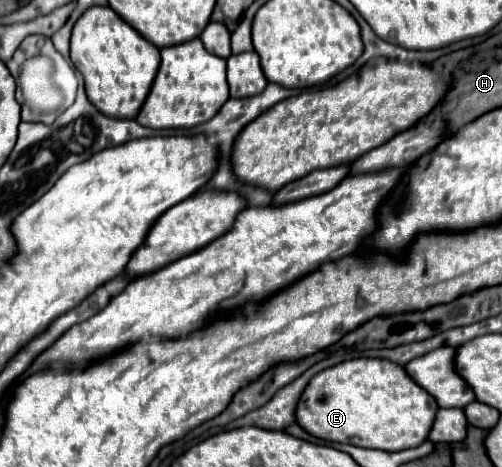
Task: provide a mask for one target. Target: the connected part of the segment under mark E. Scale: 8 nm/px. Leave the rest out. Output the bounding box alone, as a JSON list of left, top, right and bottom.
[297,357,437,451]

